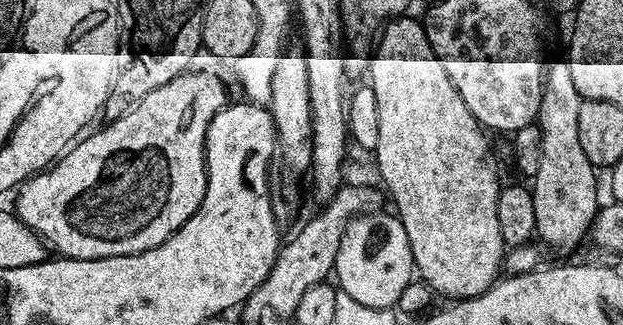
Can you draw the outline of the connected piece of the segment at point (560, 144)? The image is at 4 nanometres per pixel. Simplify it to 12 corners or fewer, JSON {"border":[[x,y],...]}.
{"border":[[550,59],[535,121],[536,239],[569,252],[599,211],[599,172],[579,143],[582,99]]}

